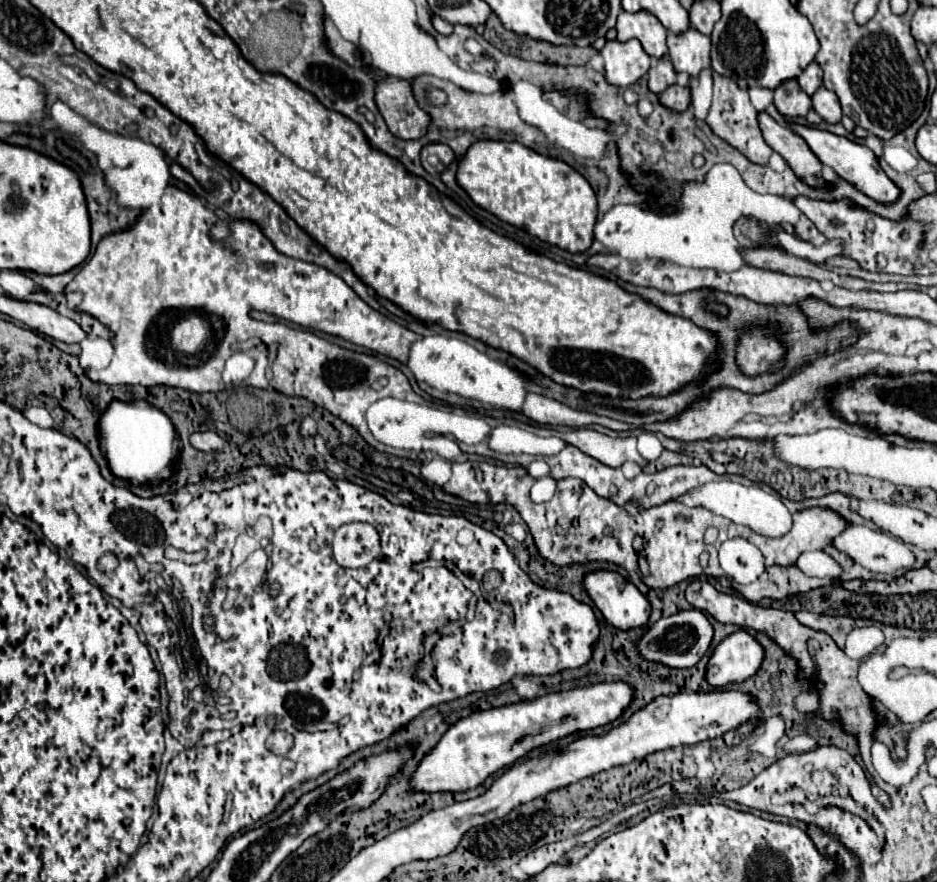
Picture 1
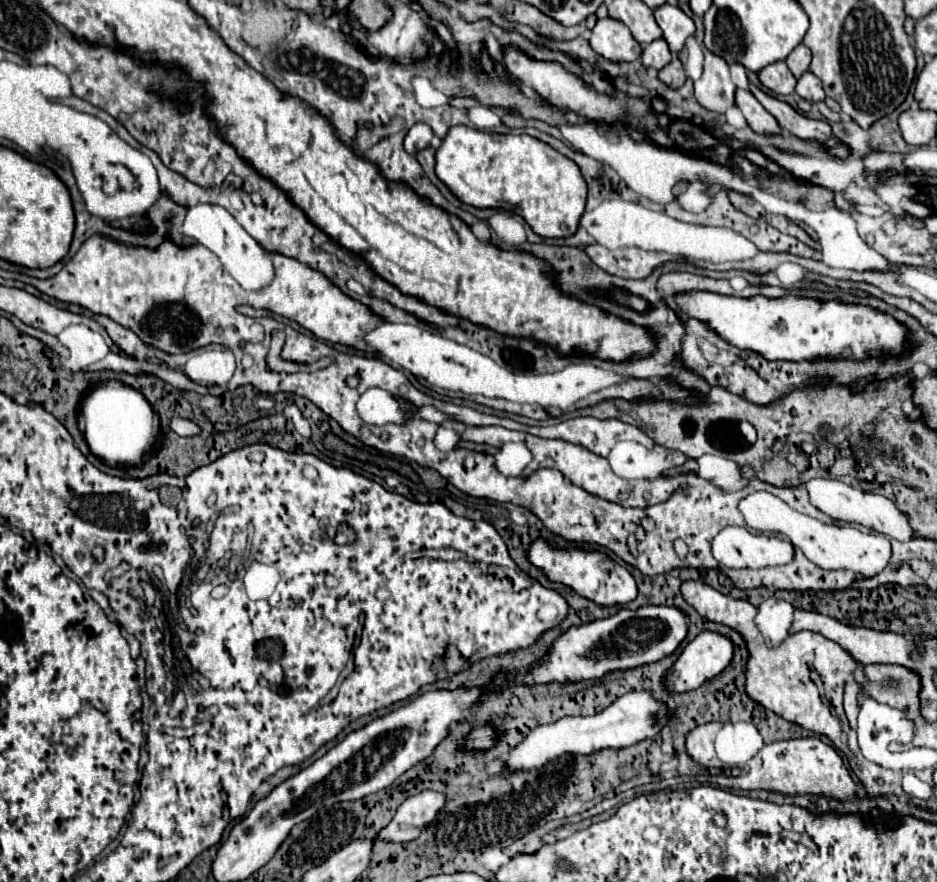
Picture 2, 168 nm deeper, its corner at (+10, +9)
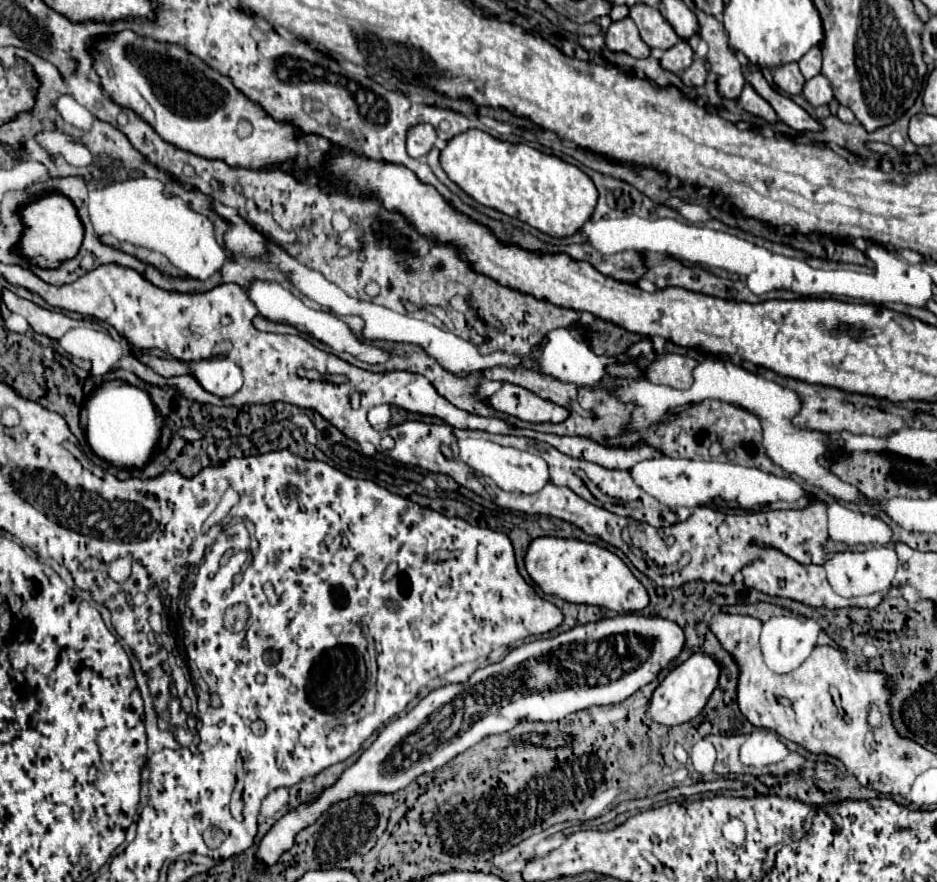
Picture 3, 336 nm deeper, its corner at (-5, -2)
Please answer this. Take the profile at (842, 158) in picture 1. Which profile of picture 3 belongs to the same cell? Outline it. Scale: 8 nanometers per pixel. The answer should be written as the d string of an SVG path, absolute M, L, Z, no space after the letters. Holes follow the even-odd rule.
M750 67L750 75L746 77L746 81L756 89L758 95L762 95L762 97L772 105L772 109L778 113L778 119L780 119L782 123L786 123L788 127L792 127L792 129L796 129L796 131L816 131L816 133L824 129L816 119L812 119L812 117L810 117L800 105L796 105L790 97L780 95L776 89L772 89L772 87L766 83L766 79L762 77L760 69Z

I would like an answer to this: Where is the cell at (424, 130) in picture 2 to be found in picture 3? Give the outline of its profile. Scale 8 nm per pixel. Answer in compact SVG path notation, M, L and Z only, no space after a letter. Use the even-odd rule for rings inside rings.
M422 123L412 127L408 133L408 155L414 159L426 157L428 151L434 147L436 139L436 129L432 129L432 125Z

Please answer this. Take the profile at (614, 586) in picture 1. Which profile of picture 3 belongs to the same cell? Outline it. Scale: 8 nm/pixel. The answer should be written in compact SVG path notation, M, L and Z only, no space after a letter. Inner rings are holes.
M538 537L528 547L526 569L544 593L556 595L570 603L598 605L616 613L642 611L650 603L648 591L632 575L628 565L608 549L594 543L560 537Z

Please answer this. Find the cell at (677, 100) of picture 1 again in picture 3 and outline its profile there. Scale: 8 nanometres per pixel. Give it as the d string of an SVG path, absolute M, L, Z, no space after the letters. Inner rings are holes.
M696 59L688 69L684 69L678 77L686 87L702 87L706 81L708 71L704 69L704 63L700 59Z

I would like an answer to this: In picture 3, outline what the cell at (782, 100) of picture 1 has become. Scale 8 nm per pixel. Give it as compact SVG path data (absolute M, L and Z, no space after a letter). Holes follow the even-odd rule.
M786 63L774 71L774 85L786 95L800 95L806 79L802 77L798 63Z

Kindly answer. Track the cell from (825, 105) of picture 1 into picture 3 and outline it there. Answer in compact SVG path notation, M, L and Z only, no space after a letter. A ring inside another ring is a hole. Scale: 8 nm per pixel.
M824 75L812 77L812 79L806 81L806 85L804 85L804 97L806 97L814 107L828 105L828 103L834 99L830 81L828 81Z

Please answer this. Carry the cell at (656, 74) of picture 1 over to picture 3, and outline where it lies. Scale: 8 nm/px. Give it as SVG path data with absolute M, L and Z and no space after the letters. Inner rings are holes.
M678 41L674 47L664 51L660 65L662 65L662 69L678 75L692 65L692 57L694 57L694 51L690 49L690 45L686 41Z

